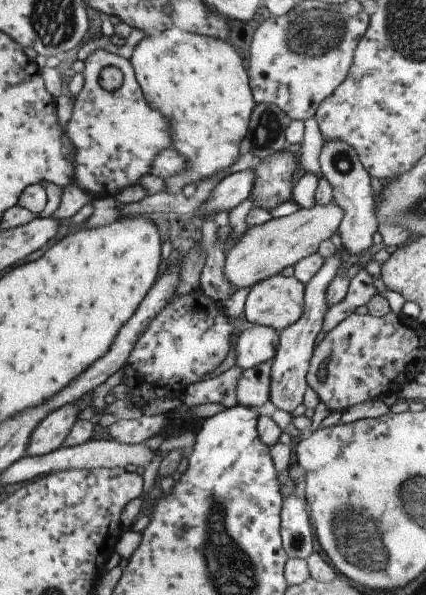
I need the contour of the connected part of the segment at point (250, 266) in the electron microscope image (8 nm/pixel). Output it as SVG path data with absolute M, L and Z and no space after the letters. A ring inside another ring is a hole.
M333 200L324 205L315 203L309 209L300 207L286 216L270 217L268 221L246 229L225 254L222 273L226 281L232 287L236 287L236 290L253 286L263 279L280 274L284 268L292 268L297 261L316 252L320 243L329 240L336 232L340 221L342 221L342 209Z

